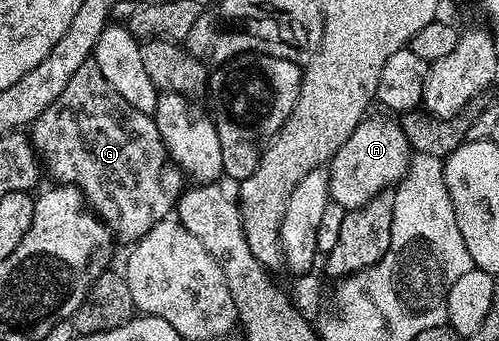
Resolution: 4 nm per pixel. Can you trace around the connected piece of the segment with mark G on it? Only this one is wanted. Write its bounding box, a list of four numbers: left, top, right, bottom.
[31,57,187,245]

